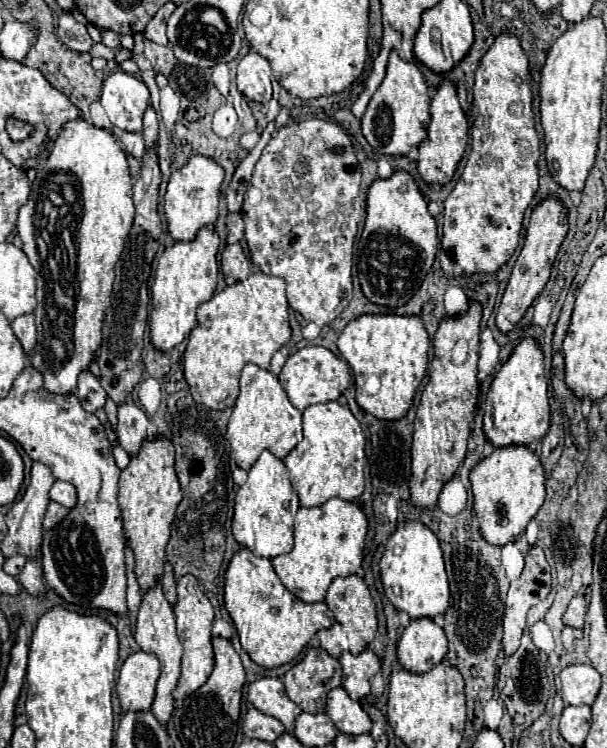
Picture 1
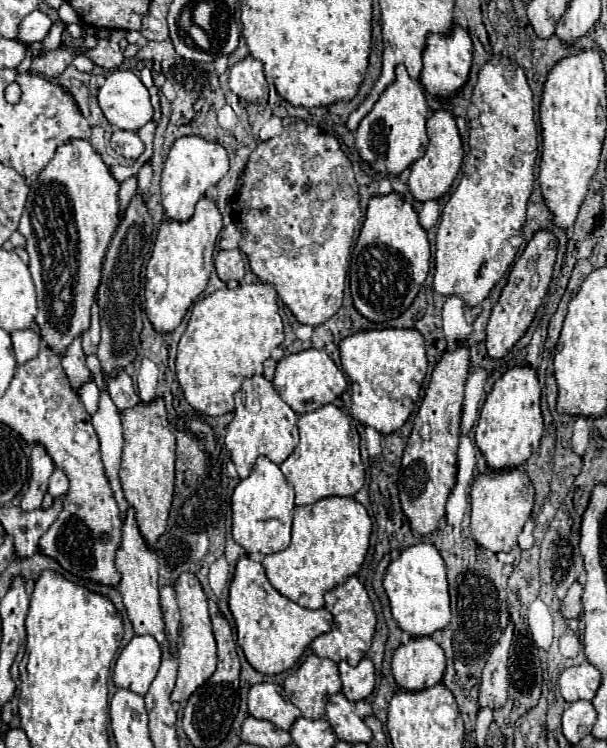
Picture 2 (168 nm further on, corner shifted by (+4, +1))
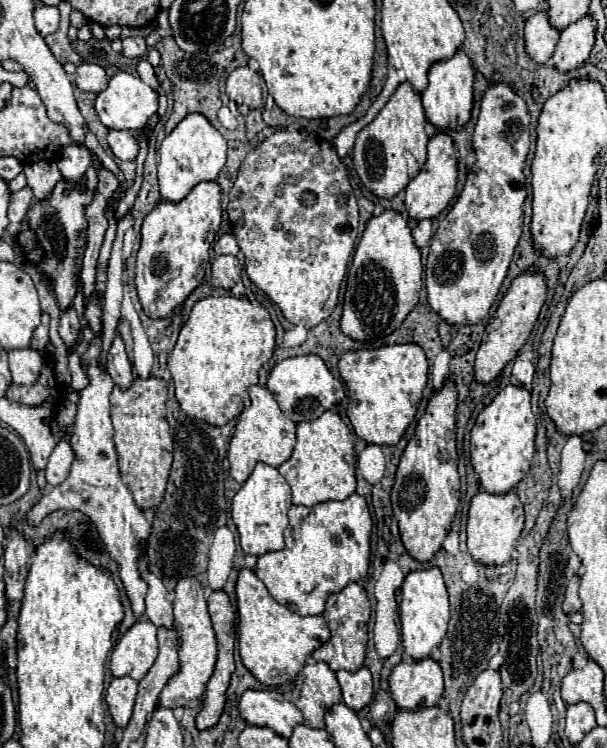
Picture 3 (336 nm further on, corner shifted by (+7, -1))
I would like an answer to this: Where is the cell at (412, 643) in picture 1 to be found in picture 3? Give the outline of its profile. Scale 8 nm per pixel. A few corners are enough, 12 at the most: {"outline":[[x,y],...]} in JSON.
{"outline":[[432,658],[400,662],[390,692],[400,710],[436,706],[444,692]]}

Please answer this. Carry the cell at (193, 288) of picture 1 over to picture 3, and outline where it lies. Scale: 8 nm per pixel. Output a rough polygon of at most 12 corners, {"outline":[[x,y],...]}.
{"outline":[[196,184],[142,222],[136,290],[166,318],[202,282],[221,187]]}

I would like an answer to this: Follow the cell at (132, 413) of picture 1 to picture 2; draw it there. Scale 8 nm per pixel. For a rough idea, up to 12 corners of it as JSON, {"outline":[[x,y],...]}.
{"outline":[[129,372],[107,384],[119,412],[139,404]]}

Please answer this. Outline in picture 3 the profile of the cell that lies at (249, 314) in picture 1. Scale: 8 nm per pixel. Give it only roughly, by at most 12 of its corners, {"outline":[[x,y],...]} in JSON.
{"outline":[[194,304],[168,358],[176,400],[224,426],[272,358],[266,308]]}

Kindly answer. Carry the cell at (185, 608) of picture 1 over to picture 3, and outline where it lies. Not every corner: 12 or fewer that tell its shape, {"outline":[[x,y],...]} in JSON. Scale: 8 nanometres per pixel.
{"outline":[[176,584],[180,670],[158,706],[204,694],[218,654],[202,584]]}

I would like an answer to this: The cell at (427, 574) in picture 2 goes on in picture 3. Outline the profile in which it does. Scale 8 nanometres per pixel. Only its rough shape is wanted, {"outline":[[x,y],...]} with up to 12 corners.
{"outline":[[438,568],[410,572],[400,590],[404,652],[430,658],[448,630]]}

